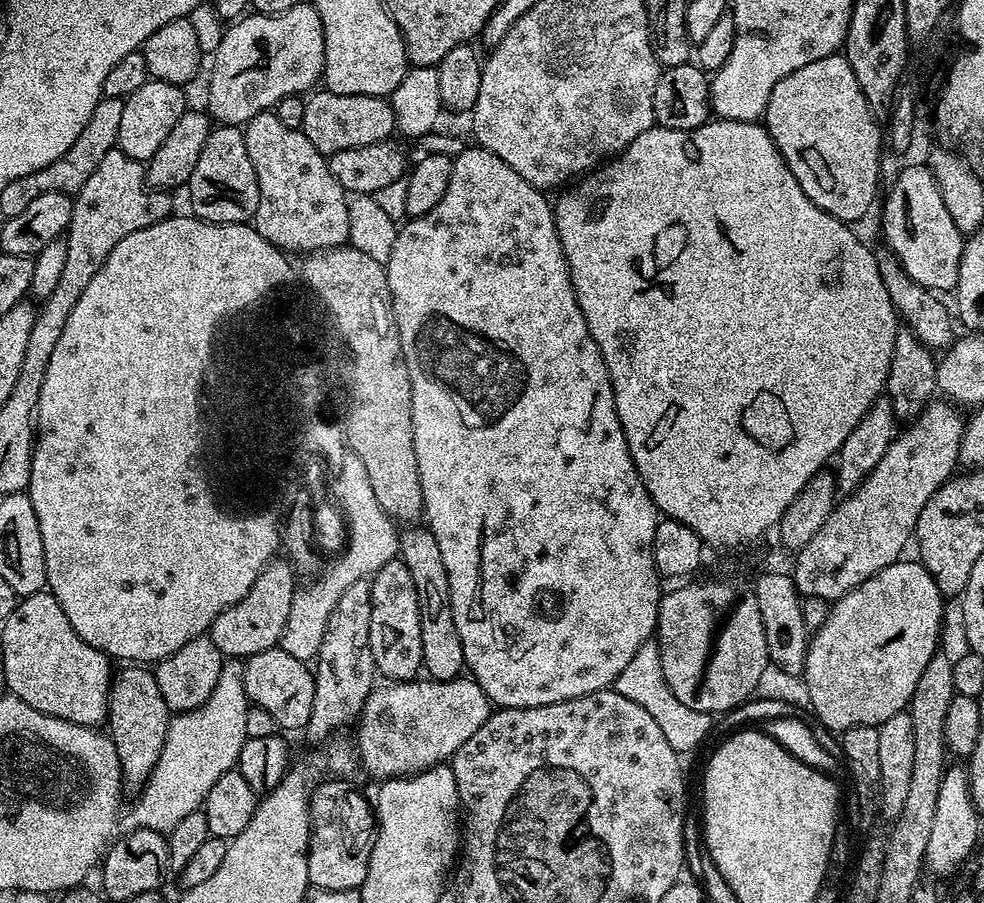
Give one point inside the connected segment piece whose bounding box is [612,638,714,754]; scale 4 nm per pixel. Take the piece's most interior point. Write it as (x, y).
(642, 681)

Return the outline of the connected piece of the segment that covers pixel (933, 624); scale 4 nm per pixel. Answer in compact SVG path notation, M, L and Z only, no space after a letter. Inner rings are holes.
M901 558L895 564L878 570L850 594L835 601L829 616L819 630L811 633L802 679L809 688L810 708L834 733L850 726L878 726L886 718L905 711L912 700L914 686L922 678L922 670L938 654L940 627L944 624L946 597L940 593L934 578L915 559Z

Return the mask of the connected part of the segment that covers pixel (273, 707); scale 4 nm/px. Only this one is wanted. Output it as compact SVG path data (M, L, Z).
M279 646L262 650L262 654L247 657L244 664L244 689L249 701L255 707L267 710L281 729L298 728L304 730L310 721L313 709L315 678L313 669L305 661L286 654Z

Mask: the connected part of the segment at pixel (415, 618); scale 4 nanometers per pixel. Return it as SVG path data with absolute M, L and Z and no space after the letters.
M397 558L386 562L370 580L372 605L370 606L370 651L373 655L375 671L385 681L399 682L415 680L421 675L422 622L418 610L418 590L414 590L414 578L406 570L404 561Z

